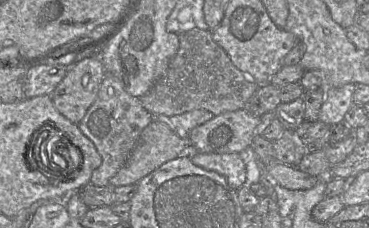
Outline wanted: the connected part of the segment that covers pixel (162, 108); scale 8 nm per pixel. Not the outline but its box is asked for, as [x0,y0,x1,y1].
[78,28,259,186]

